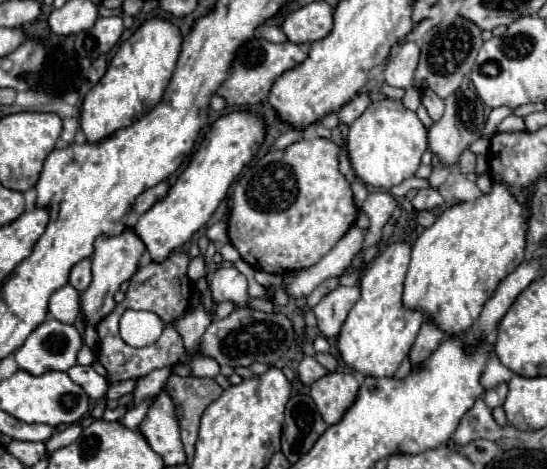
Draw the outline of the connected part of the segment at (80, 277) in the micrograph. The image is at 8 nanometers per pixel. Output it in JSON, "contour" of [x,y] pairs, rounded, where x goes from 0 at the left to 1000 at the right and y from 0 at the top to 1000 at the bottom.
{"contour":[[[152,552],[130,574],[126,608],[137,612],[144,625],[152,625],[163,612],[163,603],[166,603],[166,557]]]}

